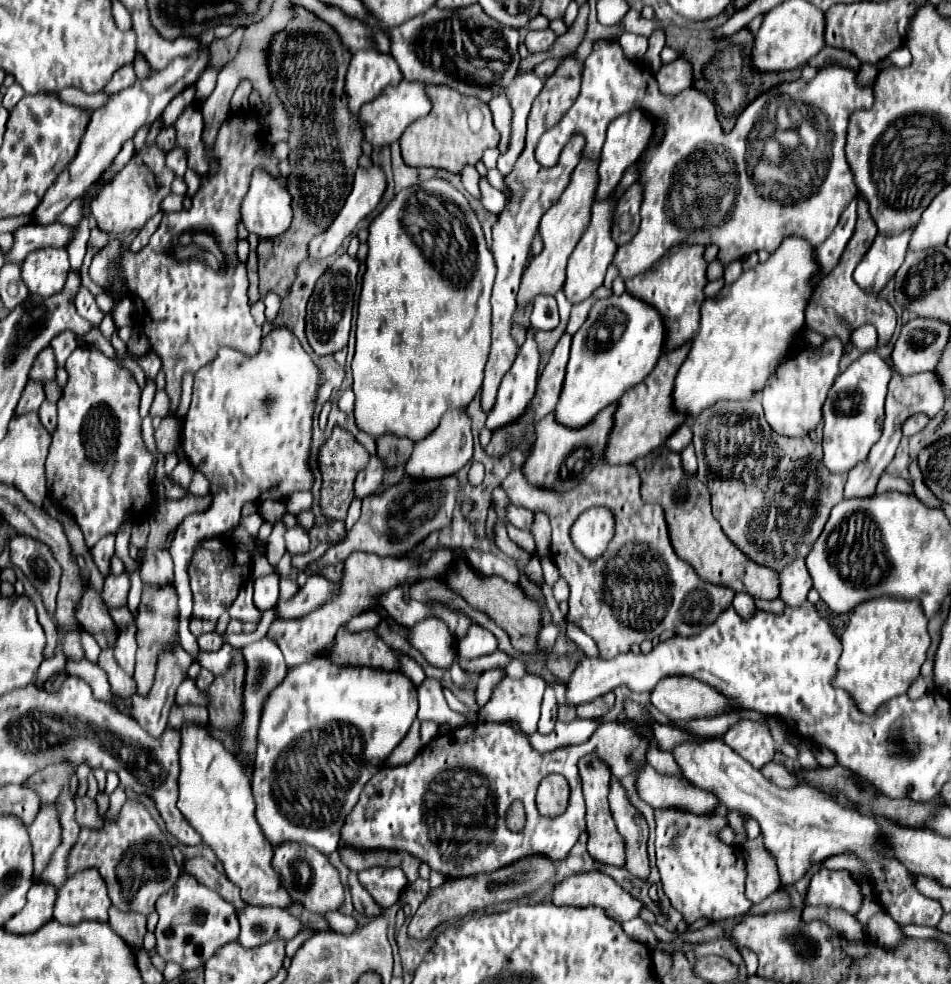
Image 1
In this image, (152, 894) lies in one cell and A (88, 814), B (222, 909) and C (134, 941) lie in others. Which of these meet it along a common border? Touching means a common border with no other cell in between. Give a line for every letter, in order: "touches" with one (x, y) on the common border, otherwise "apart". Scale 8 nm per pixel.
A: touches (93, 829)
B: touches (168, 889)
C: touches (128, 912)

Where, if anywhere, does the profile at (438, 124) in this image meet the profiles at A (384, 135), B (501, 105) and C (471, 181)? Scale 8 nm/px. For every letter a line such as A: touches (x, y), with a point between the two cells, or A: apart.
A: touches (423, 115)
B: touches (494, 124)
C: touches (465, 165)

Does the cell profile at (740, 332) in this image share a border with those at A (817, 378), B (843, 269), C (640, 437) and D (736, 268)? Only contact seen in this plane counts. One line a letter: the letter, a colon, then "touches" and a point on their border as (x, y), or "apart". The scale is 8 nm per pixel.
A: touches (773, 373)
B: touches (806, 306)
C: touches (673, 385)
D: touches (736, 280)

